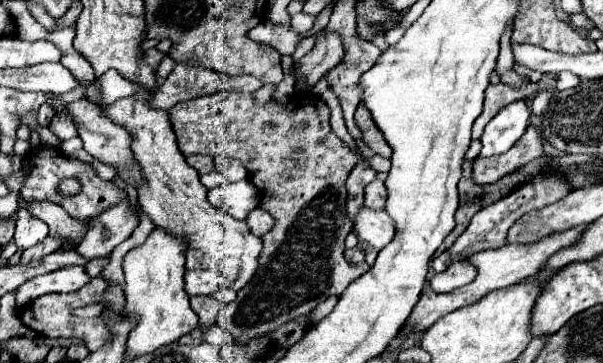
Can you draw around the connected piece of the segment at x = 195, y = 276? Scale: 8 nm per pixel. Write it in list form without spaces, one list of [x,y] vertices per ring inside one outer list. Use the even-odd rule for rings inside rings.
[[[187,270],[185,272],[185,292],[189,296],[211,296],[219,288],[229,286],[227,278],[223,278],[215,270]]]

